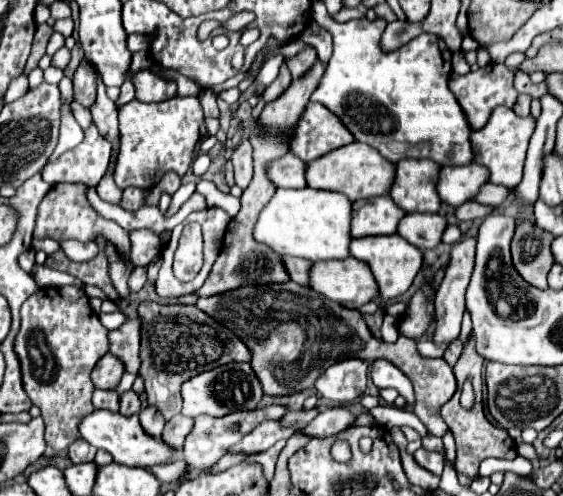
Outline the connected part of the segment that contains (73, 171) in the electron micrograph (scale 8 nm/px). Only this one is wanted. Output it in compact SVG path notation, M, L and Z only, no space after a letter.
M95 124L85 130L85 140L71 152L61 154L55 162L49 162L41 176L47 184L81 182L85 186L97 186L103 178L111 156L111 144L97 132Z

